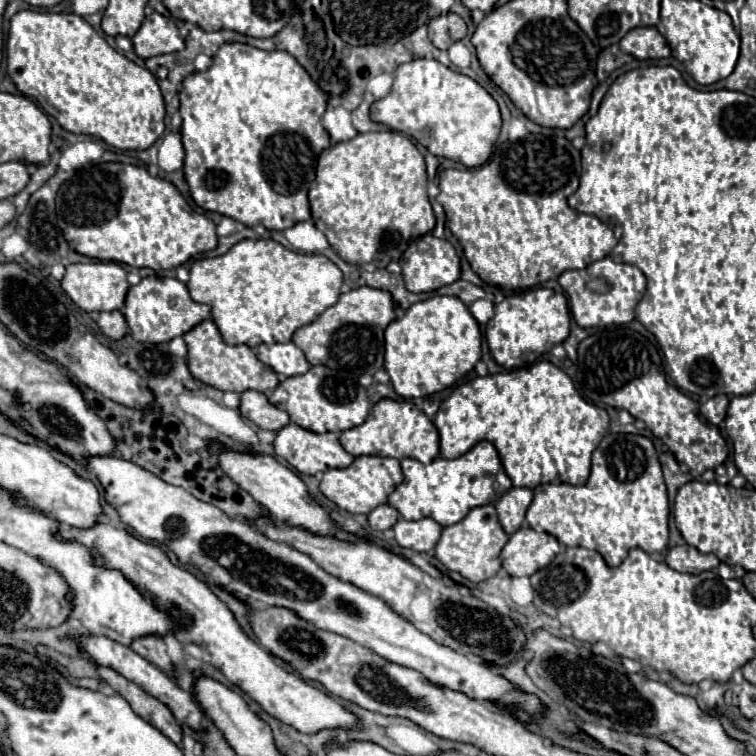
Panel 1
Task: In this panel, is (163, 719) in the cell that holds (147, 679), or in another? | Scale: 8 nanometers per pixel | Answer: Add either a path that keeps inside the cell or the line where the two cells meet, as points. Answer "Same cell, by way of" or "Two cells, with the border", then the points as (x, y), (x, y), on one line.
Two cells, with the border (97, 667), (112, 668), (127, 680), (140, 686), (147, 694), (168, 706), (169, 710), (173, 712), (175, 718), (182, 725)

